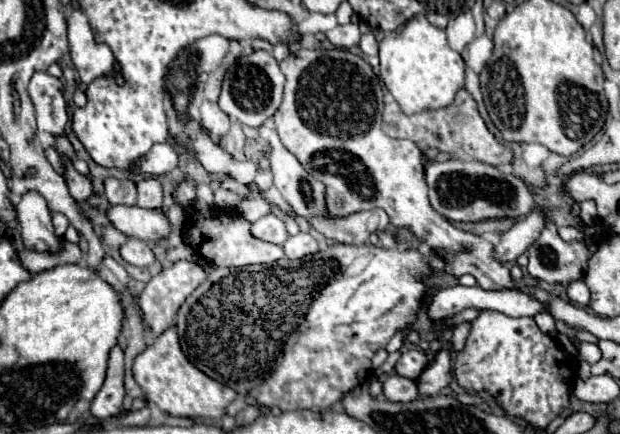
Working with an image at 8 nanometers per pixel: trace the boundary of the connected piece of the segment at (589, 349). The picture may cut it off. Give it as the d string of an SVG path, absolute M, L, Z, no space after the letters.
M581 342L578 349L578 355L590 365L598 362L602 357L602 353L598 346L589 342Z

